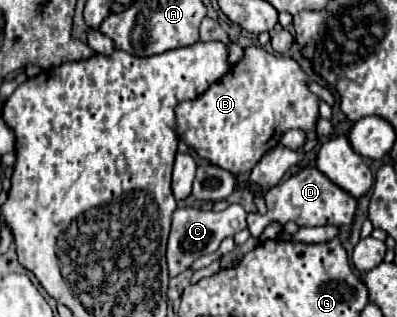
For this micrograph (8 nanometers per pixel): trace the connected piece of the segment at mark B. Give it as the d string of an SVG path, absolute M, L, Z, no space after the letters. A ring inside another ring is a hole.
M249 45L241 63L235 63L225 77L197 99L175 107L177 137L193 147L201 159L237 175L247 173L267 151L279 145L285 131L295 127L307 133L315 131L319 97L309 91L309 83L309 75L293 57L269 53L261 45Z

